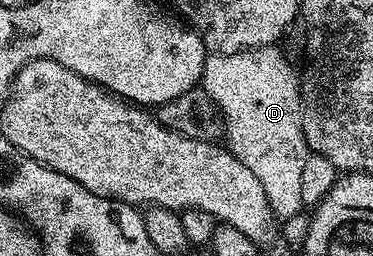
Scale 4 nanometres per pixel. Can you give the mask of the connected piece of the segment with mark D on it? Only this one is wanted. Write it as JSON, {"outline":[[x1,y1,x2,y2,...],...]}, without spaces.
{"outline":[[276,45,245,49,232,55,209,54,202,72,202,88,218,108,226,147,260,181,271,212,281,220,301,212,301,169,310,152,303,135,300,79]]}

